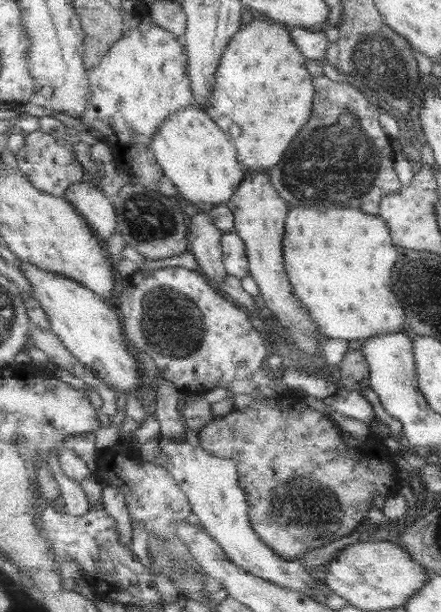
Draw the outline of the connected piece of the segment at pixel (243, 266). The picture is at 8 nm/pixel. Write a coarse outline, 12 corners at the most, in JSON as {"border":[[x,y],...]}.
{"border":[[224,233],[224,263],[241,280],[251,275],[248,245]]}

